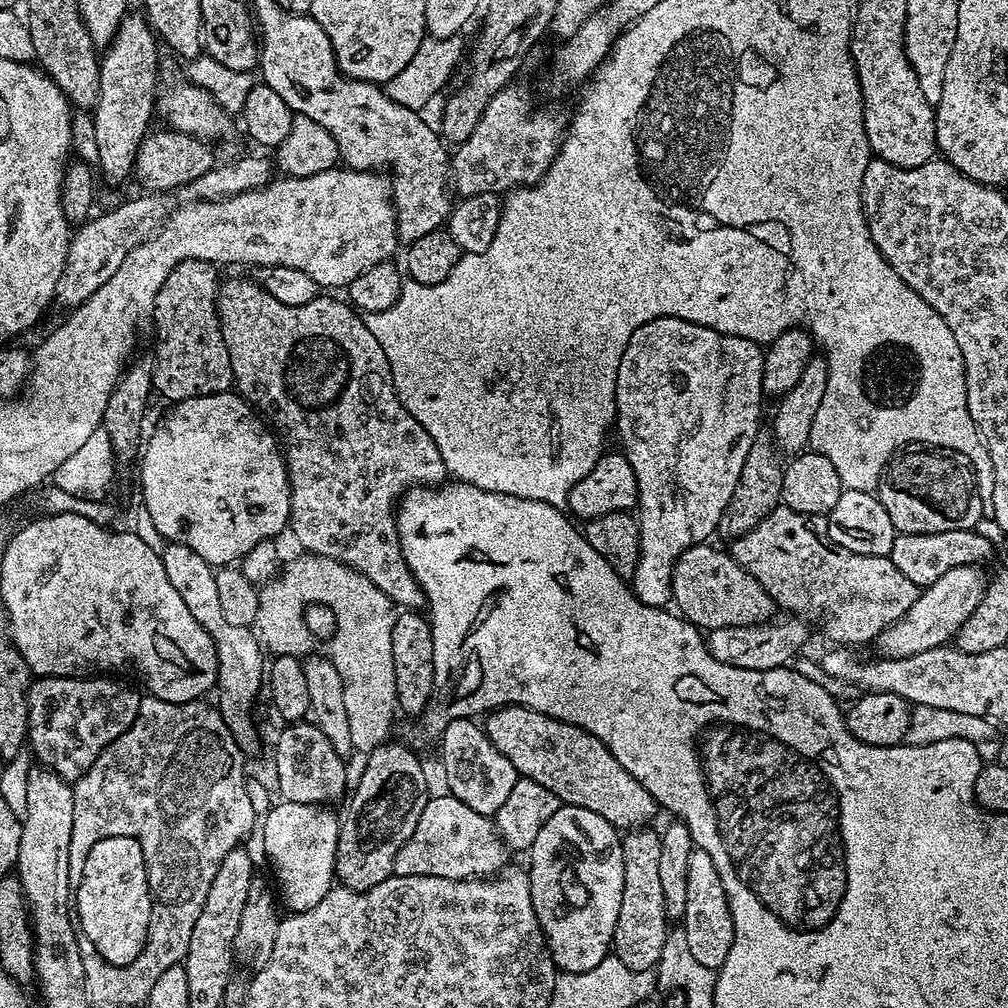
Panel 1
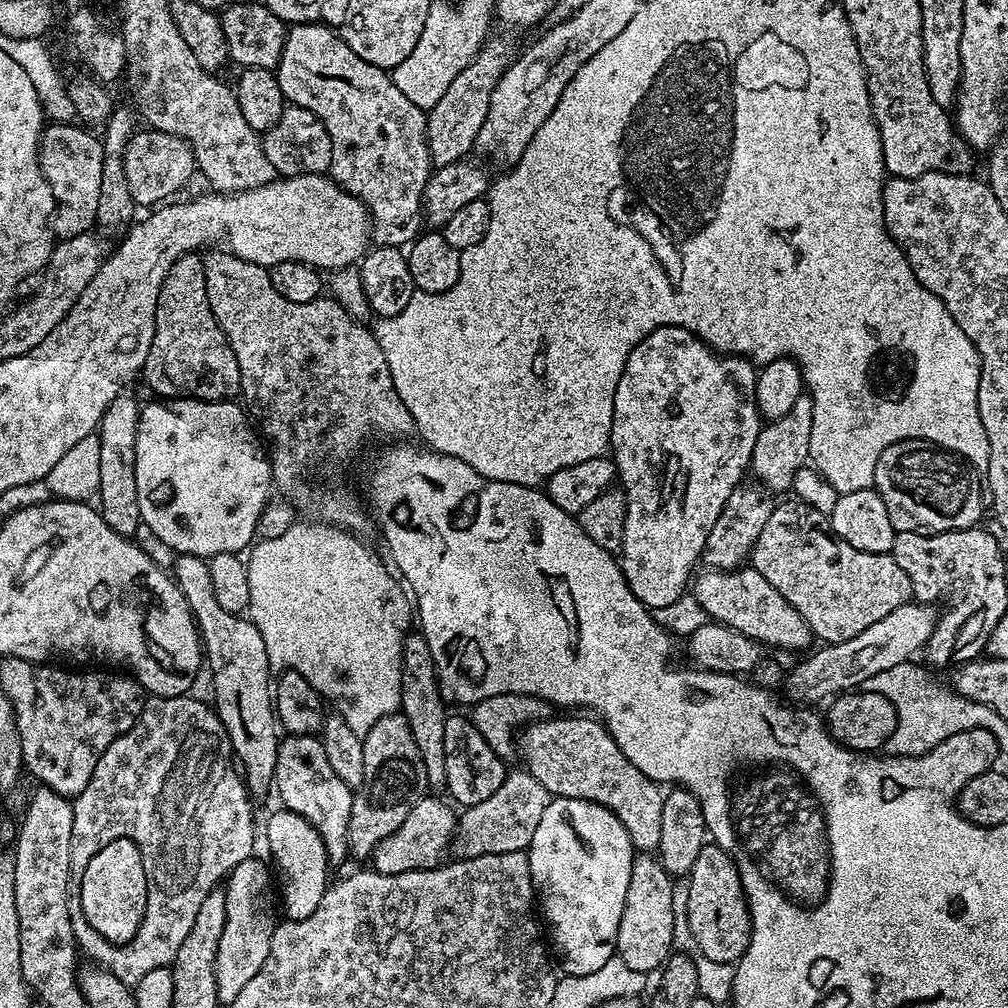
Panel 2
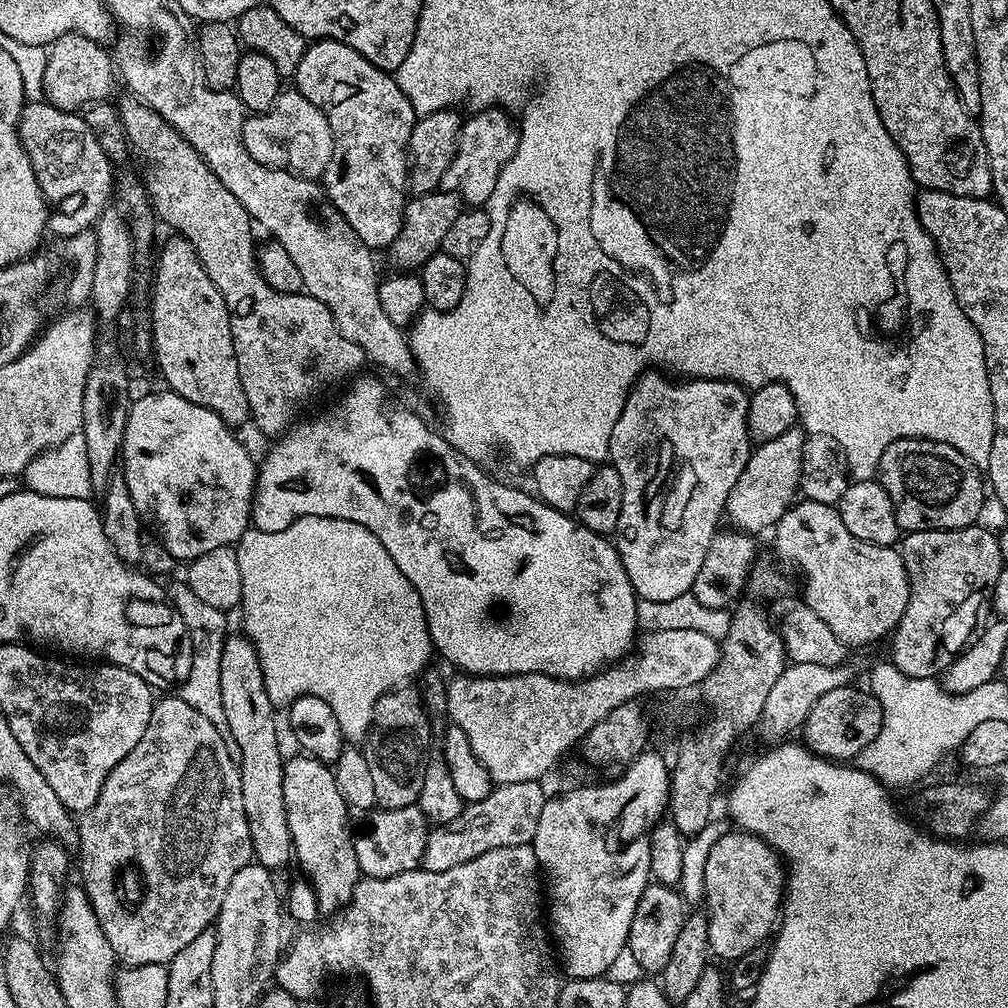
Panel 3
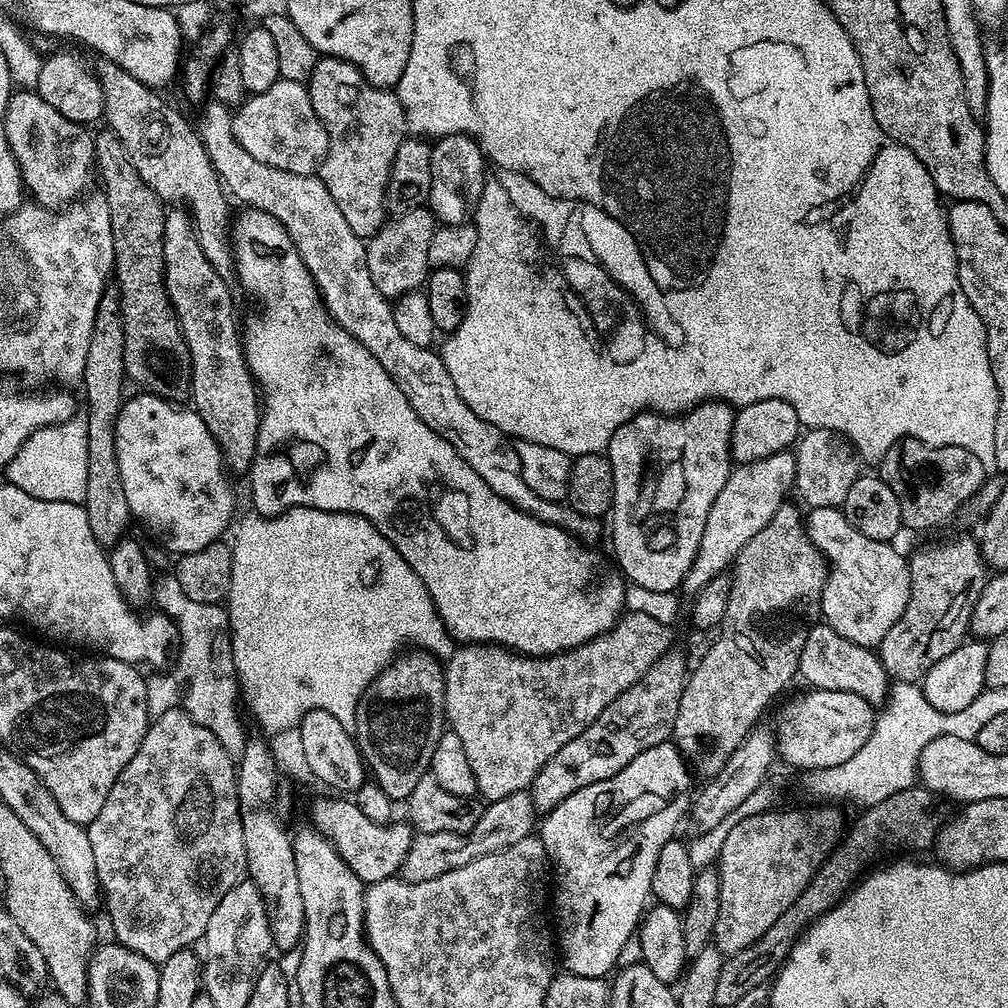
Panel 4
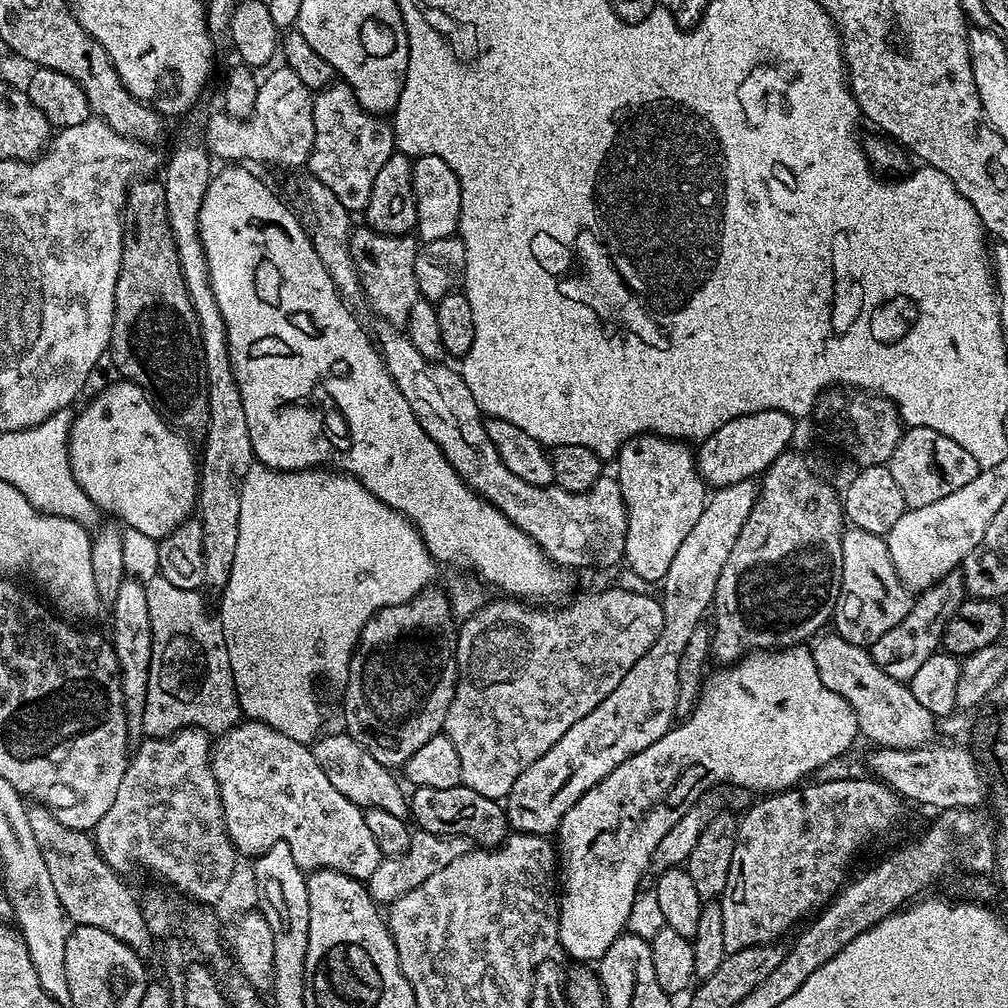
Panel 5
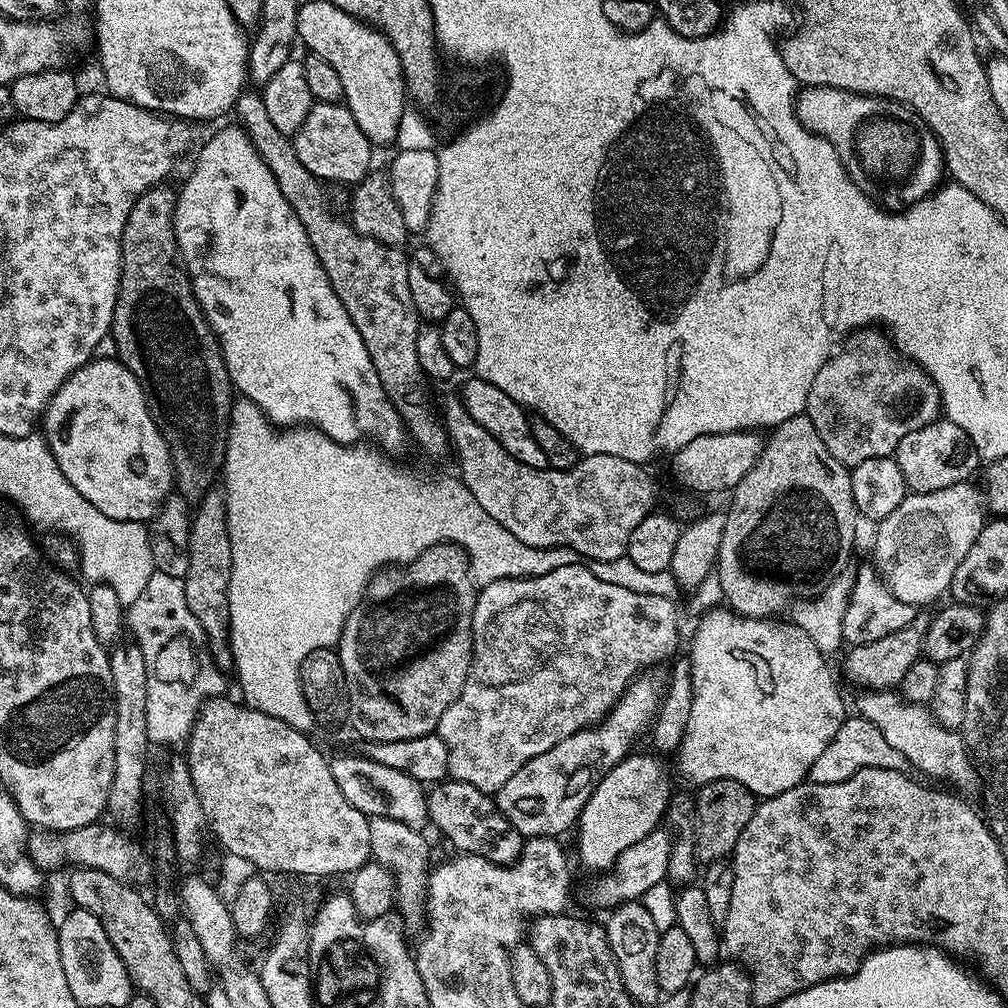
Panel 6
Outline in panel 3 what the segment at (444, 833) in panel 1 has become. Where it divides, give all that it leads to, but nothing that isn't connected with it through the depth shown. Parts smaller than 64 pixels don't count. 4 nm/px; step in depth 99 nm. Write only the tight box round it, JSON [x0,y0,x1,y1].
[355,804,430,880]

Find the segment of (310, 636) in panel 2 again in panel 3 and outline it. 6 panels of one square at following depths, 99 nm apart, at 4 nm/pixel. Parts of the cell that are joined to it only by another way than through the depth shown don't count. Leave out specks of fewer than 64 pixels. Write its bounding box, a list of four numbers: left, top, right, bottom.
[235,516,434,746]

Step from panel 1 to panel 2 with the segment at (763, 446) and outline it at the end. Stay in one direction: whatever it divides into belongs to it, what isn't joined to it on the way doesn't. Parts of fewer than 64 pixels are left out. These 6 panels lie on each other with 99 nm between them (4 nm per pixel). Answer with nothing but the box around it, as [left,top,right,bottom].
[702,482,777,572]

